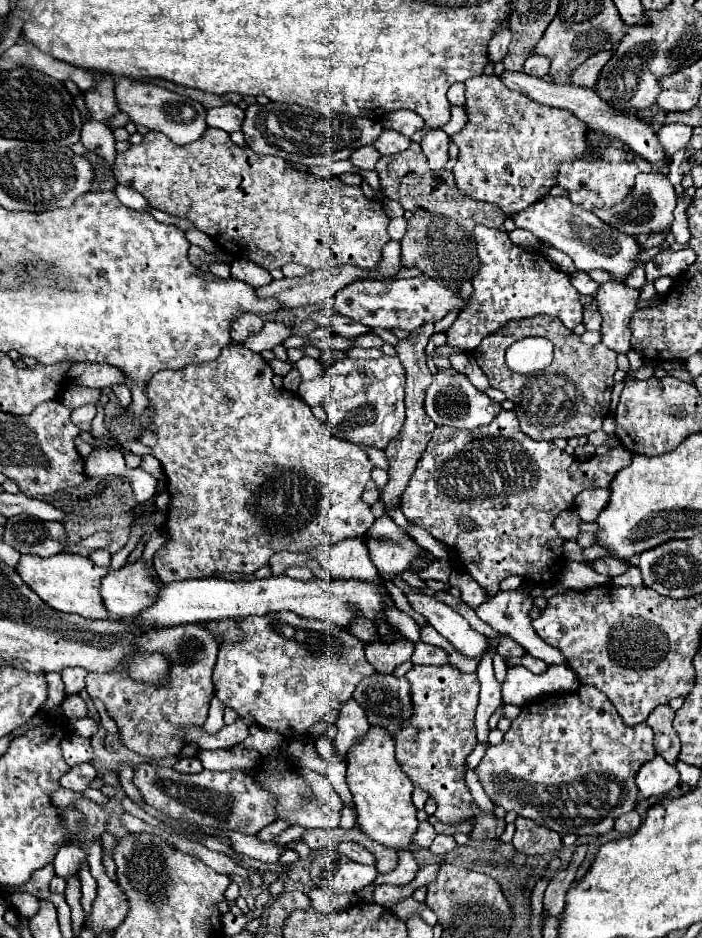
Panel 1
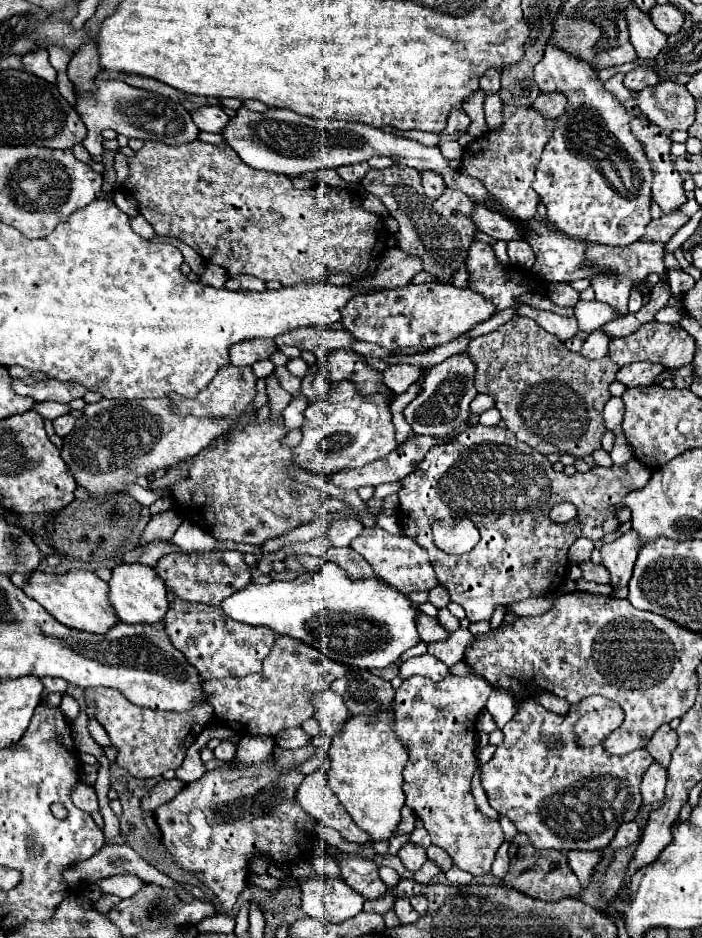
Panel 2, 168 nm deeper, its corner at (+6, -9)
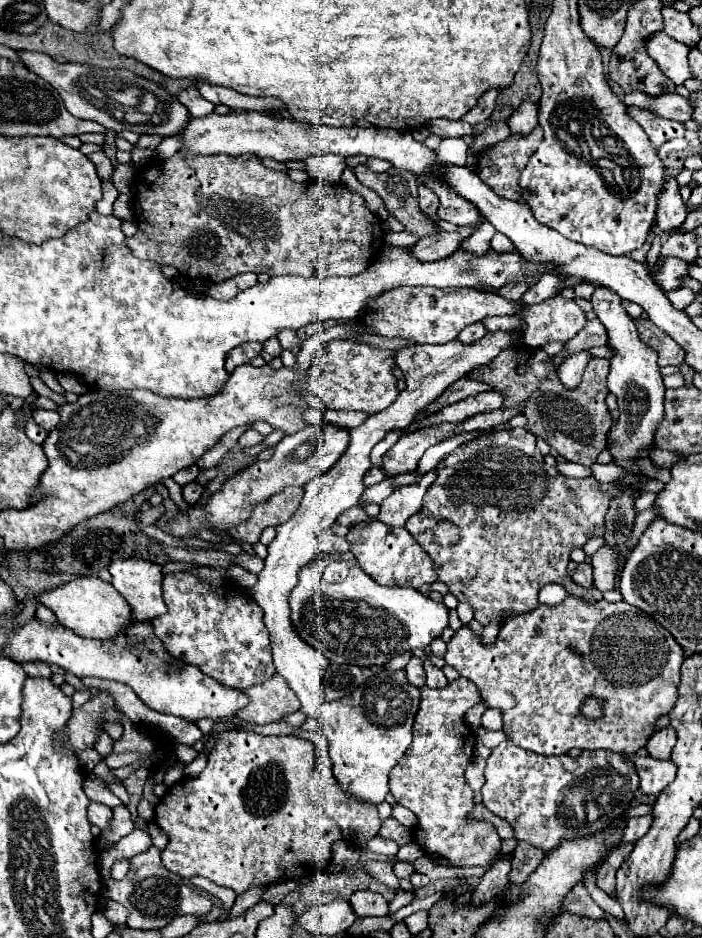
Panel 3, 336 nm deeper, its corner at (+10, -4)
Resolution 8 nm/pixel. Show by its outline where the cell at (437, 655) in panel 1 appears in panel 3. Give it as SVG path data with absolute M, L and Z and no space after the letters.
M424 658L424 670L426 670L426 684L430 686L430 688L442 688L448 680L446 680L446 676L444 676L444 672L440 670L440 668L436 668L432 662L430 662L430 658Z

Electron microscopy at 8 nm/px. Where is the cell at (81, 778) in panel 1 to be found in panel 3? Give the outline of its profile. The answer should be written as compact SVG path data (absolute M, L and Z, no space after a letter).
M90 800L90 804L88 804L88 820L90 820L92 824L96 824L98 828L106 830L106 826L108 826L110 820L112 820L112 810L110 810L108 806L100 804L100 802Z

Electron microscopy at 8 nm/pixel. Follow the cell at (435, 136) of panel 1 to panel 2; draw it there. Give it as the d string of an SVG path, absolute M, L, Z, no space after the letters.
M430 171L422 173L422 187L424 187L424 193L428 197L432 197L432 199L436 199L436 197L440 197L444 193L442 177L436 175L436 173L430 173Z

